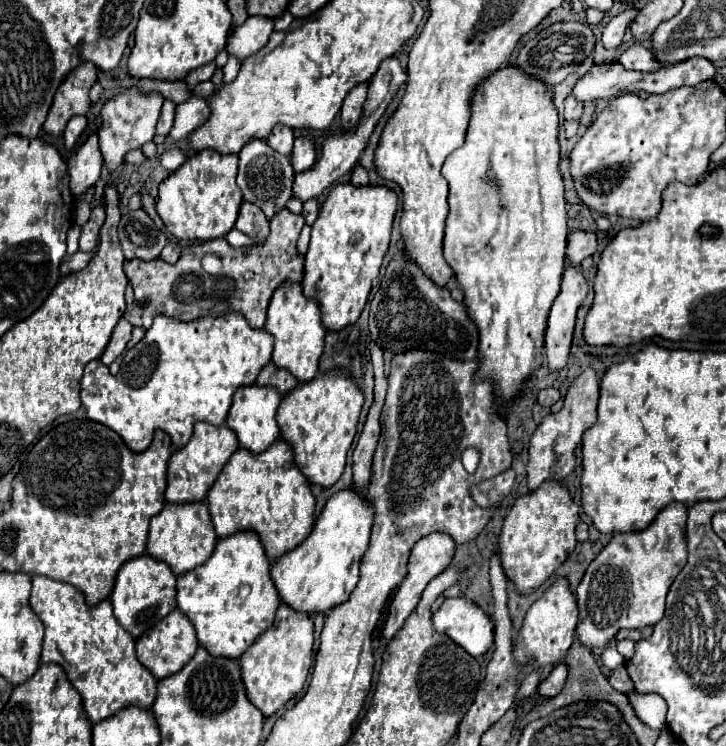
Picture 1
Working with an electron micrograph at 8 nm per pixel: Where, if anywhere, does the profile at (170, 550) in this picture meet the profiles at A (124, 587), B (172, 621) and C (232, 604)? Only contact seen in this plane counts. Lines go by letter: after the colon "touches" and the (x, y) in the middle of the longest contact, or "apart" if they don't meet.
A: touches (164, 562)
B: apart
C: touches (202, 563)

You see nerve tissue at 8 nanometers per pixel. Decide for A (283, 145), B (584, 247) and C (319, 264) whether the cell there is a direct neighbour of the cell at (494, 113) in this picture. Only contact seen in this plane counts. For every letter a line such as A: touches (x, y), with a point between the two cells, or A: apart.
A: apart
B: touches (566, 245)
C: apart

